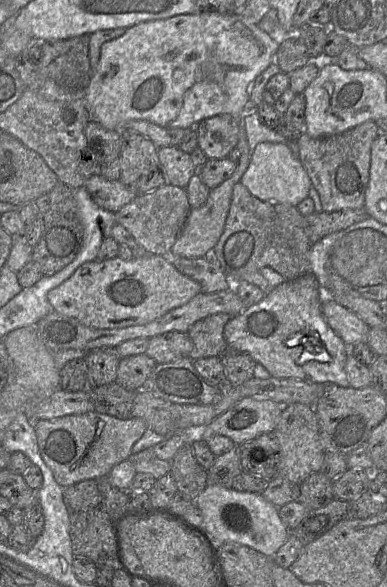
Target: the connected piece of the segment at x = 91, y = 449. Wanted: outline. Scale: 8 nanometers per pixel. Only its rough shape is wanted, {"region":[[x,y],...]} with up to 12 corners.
{"region":[[95,411],[34,423],[63,488],[108,476],[148,428]]}

